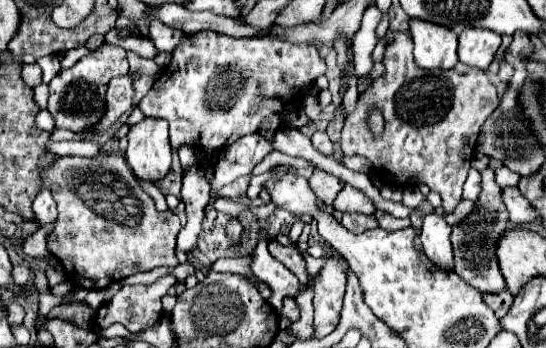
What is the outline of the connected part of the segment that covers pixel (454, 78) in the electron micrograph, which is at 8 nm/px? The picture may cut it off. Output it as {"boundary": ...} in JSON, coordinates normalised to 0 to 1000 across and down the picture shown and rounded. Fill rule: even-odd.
{"boundary":[[[727,89],[716,124],[709,124],[701,187],[705,210],[683,233],[683,244],[658,279],[650,319],[632,336],[632,359],[625,376],[625,428],[632,445],[665,445],[668,457],[676,457],[687,491],[716,532],[760,537],[767,526],[778,526],[789,549],[800,549],[811,566],[811,601],[815,612],[822,612],[844,578],[844,549],[863,480],[863,445],[870,434],[877,371],[914,302],[910,261],[888,204],[848,181],[837,181],[822,204],[767,198],[756,175],[753,101],[742,89]],[[683,307],[694,313],[705,342],[705,365],[694,388],[683,388],[676,376],[676,330]]]}

